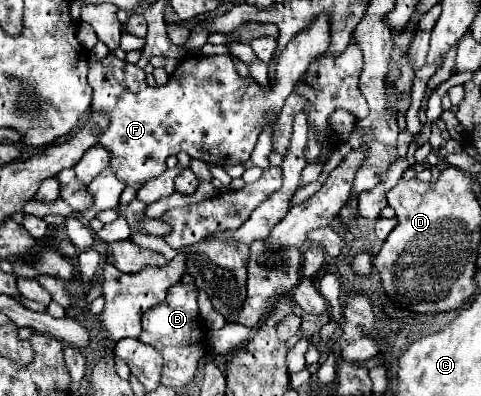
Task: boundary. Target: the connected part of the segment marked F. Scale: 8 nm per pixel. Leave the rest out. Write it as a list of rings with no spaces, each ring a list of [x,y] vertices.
[[[319,16],[307,32],[299,32],[291,44],[287,44],[283,52],[276,57],[275,86],[269,92],[263,92],[261,86],[255,80],[245,80],[237,74],[233,62],[229,56],[203,56],[195,54],[185,58],[177,70],[169,76],[169,82],[165,86],[147,86],[145,72],[129,62],[121,62],[115,56],[107,56],[103,62],[91,62],[89,64],[89,84],[93,88],[93,102],[91,112],[105,114],[109,120],[109,126],[103,130],[103,134],[97,136],[97,146],[103,146],[107,152],[111,152],[111,170],[119,180],[123,180],[125,186],[133,184],[145,184],[147,180],[159,176],[167,170],[165,160],[171,154],[179,154],[185,150],[191,158],[199,158],[207,164],[227,166],[227,164],[243,164],[251,158],[251,152],[255,148],[255,142],[267,124],[267,114],[279,114],[285,104],[285,100],[295,90],[297,80],[303,76],[311,60],[327,50],[329,44],[329,20],[327,16]]]

